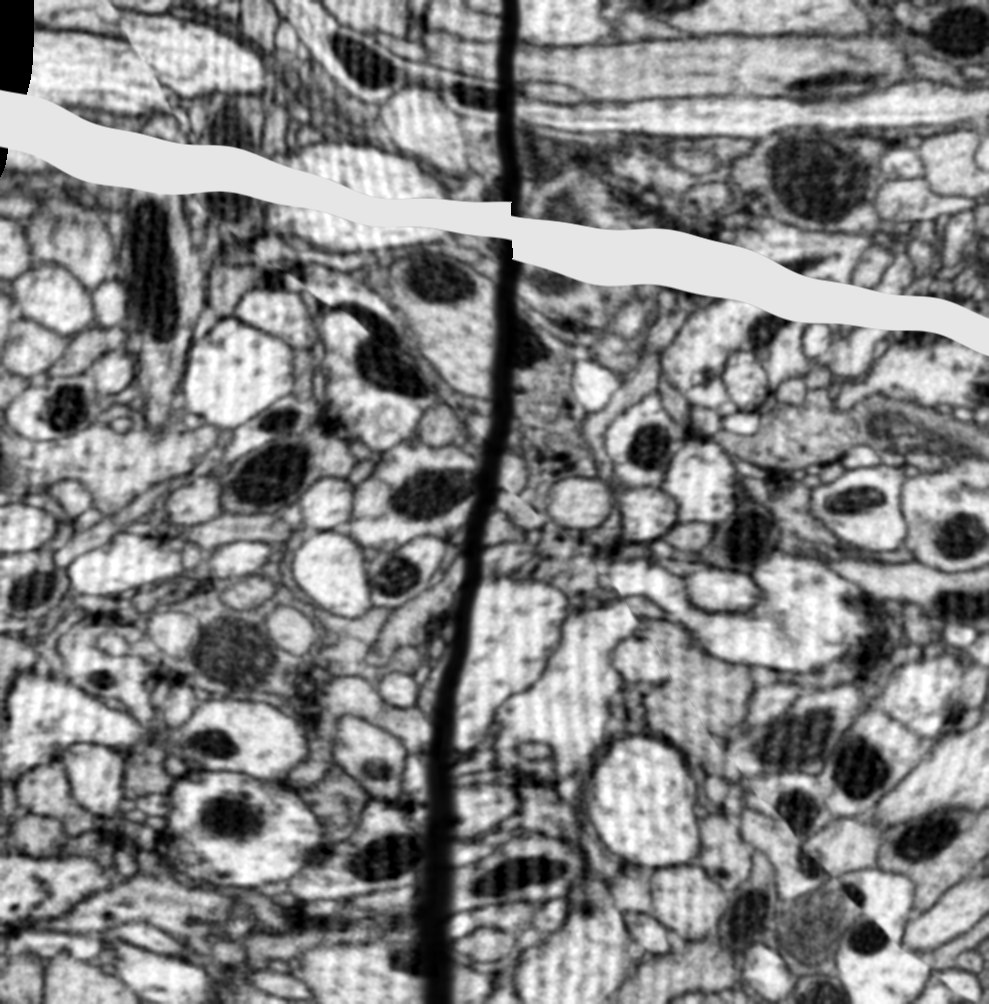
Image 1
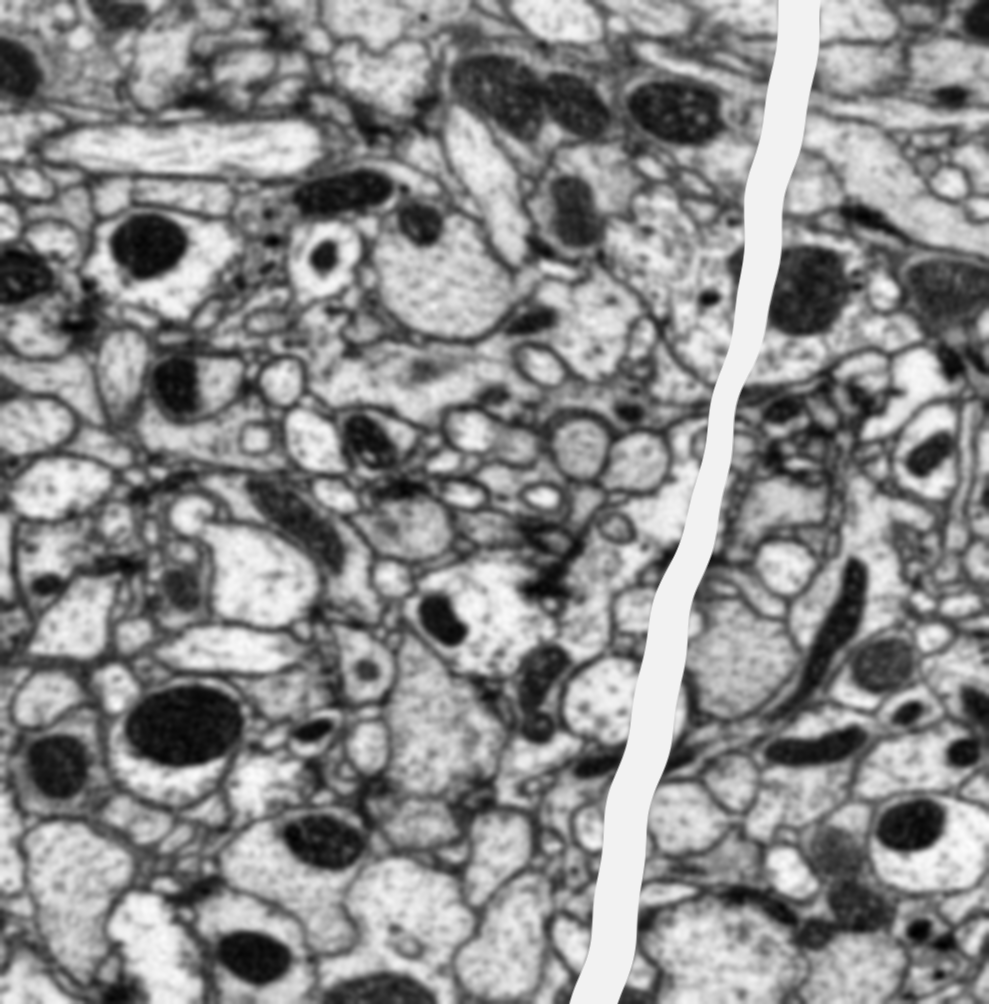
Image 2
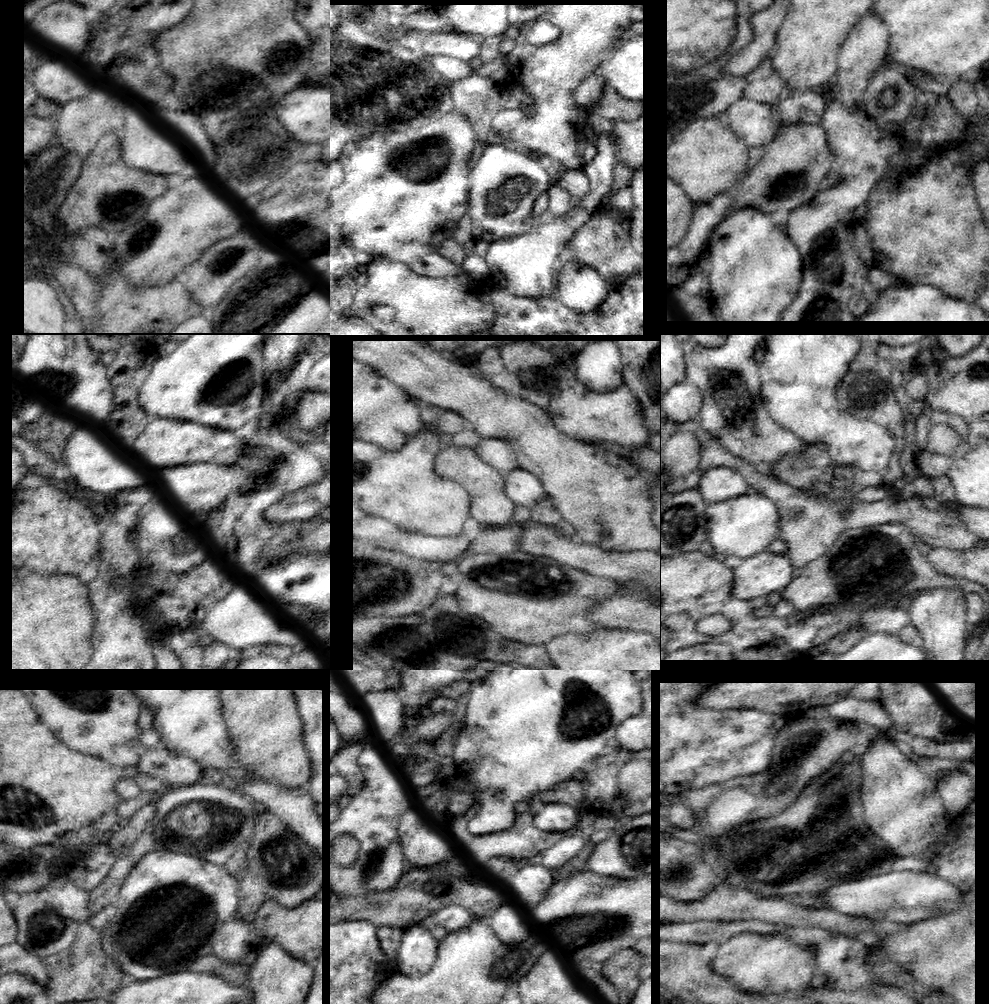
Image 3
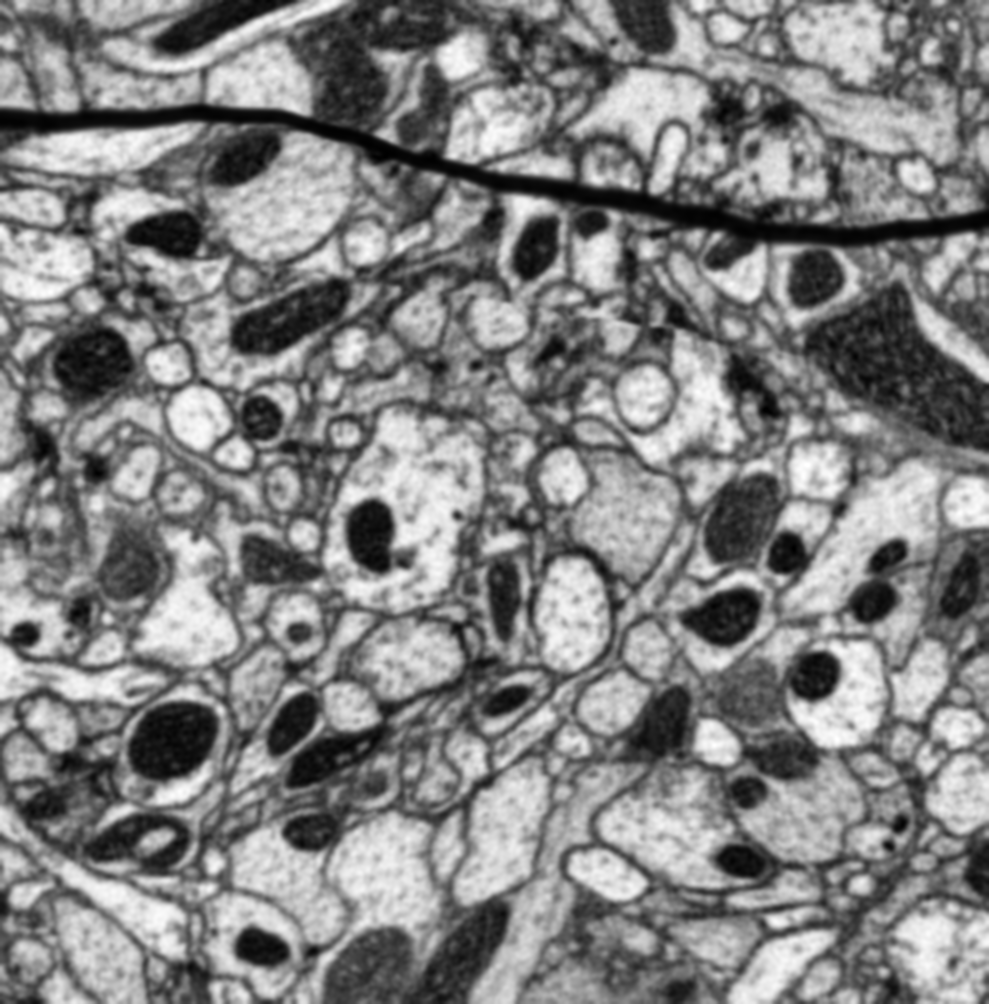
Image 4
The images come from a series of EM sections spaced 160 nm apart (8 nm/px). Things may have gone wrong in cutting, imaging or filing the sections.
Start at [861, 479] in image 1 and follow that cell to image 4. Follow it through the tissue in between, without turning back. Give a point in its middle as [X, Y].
[736, 260]

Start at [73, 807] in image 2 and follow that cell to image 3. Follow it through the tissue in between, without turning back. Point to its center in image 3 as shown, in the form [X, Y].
[269, 863]

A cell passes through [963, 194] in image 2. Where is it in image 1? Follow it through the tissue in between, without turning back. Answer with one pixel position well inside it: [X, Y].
[897, 164]

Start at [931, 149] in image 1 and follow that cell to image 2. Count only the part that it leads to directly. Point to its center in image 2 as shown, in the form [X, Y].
[985, 181]

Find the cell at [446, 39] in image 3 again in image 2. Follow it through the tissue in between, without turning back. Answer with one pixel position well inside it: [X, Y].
[955, 608]

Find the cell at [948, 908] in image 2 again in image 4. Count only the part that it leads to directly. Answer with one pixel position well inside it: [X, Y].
[922, 684]

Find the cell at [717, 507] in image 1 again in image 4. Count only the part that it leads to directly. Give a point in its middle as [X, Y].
[599, 237]

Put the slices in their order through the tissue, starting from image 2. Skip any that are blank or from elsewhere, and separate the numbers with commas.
2, 3, 4, 1

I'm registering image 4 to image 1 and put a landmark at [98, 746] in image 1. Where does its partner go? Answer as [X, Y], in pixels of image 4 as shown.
[46, 705]

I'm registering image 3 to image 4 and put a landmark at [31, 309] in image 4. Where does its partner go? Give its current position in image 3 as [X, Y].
[898, 641]

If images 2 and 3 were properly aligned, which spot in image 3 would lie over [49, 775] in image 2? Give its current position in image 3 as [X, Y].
[283, 852]

